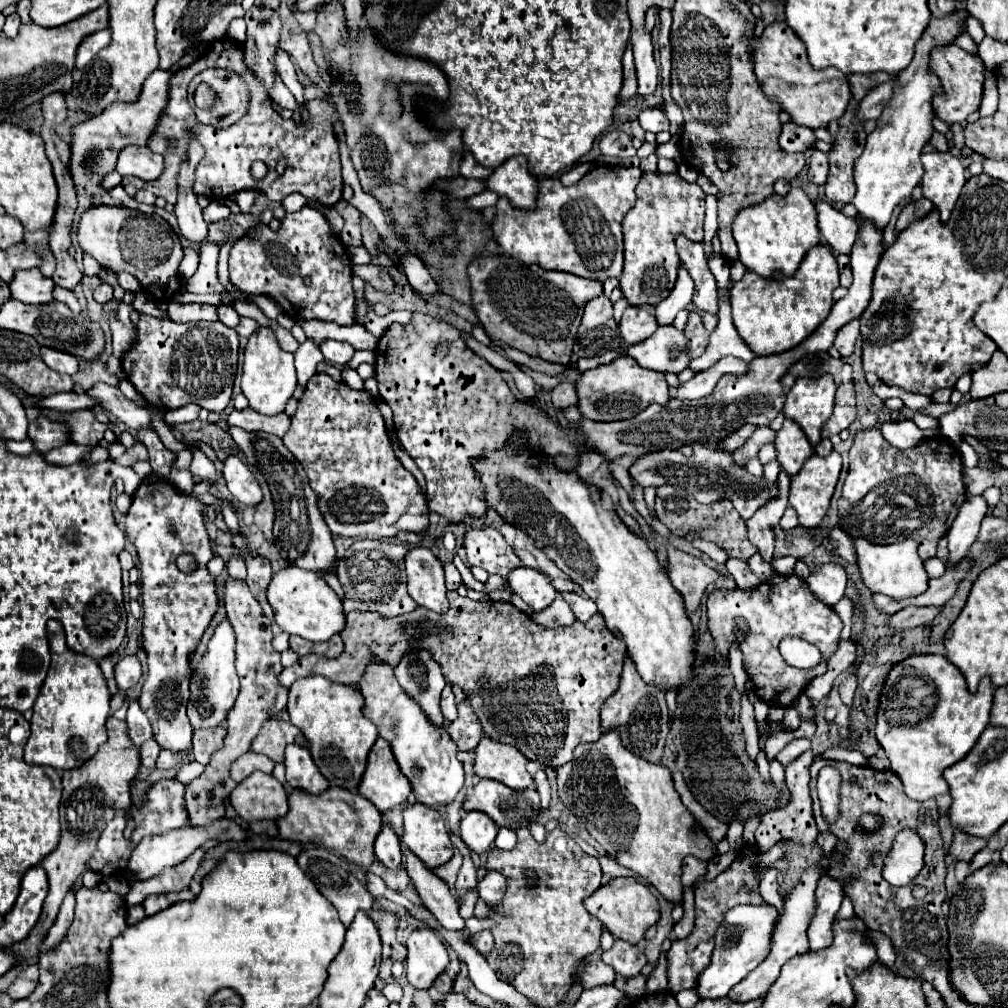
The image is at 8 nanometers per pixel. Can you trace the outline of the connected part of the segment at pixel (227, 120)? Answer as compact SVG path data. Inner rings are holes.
M205 69L188 86L188 101L201 123L226 128L247 113L247 85L231 69ZM201 83L207 83L215 93L215 103L209 109L195 105L195 89Z

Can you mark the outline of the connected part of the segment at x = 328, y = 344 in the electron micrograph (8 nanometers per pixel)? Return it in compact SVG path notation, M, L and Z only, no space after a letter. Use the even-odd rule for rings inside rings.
M325 341L321 343L321 353L325 357L327 363L333 365L347 365L355 353L355 349L349 343L341 343L341 341Z

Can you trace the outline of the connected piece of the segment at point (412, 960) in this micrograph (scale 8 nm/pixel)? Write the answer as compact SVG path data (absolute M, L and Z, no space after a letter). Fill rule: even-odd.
M417 929L407 939L407 981L415 989L431 989L449 963L447 945L433 929Z

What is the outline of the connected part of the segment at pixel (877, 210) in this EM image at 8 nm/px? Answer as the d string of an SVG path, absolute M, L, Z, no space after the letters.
M957 7L951 15L945 15L943 19L931 19L929 27L921 35L919 43L915 45L915 57L909 67L899 71L893 97L885 105L881 117L877 119L875 131L867 137L867 145L863 155L855 163L855 183L857 183L857 195L853 199L853 205L861 213L863 219L871 219L879 229L883 229L893 209L899 205L899 201L909 199L913 187L921 181L923 165L921 165L921 149L931 139L933 133L933 97L943 93L941 81L937 75L931 73L929 57L935 47L949 45L957 39L959 33L965 31L969 13L965 7Z

